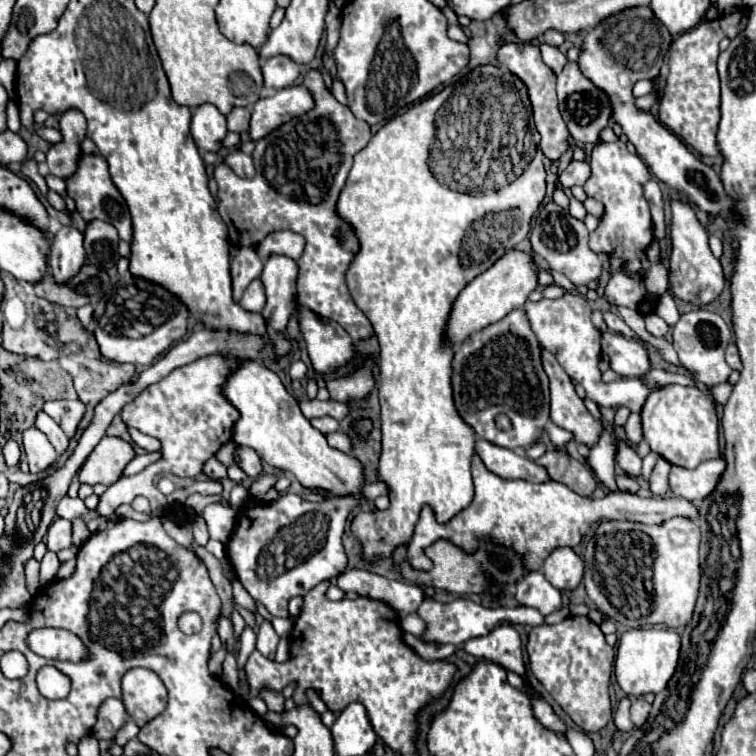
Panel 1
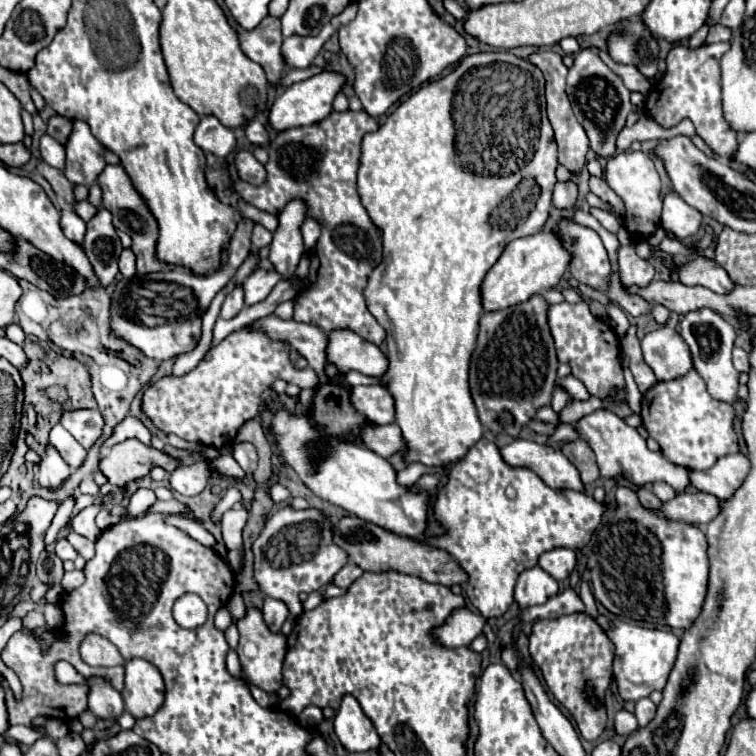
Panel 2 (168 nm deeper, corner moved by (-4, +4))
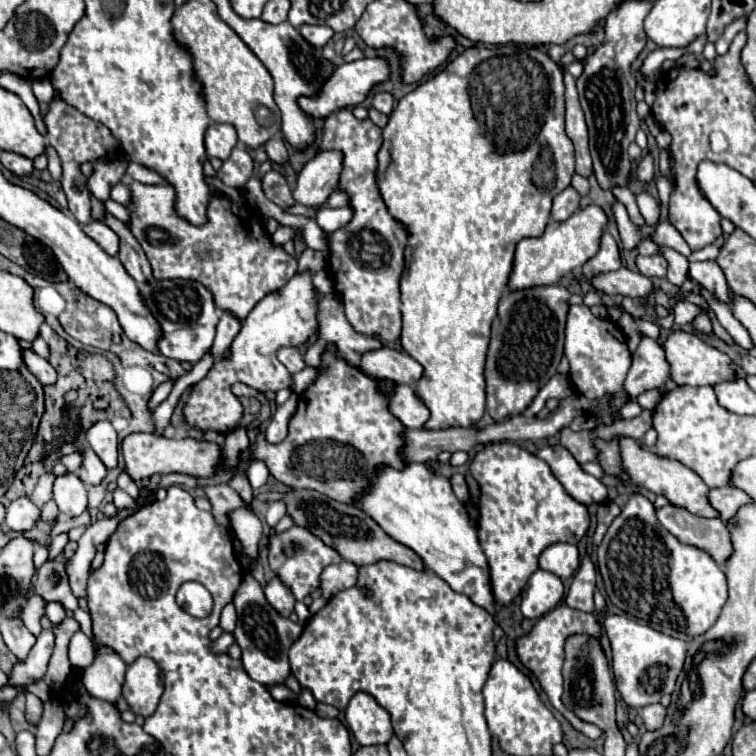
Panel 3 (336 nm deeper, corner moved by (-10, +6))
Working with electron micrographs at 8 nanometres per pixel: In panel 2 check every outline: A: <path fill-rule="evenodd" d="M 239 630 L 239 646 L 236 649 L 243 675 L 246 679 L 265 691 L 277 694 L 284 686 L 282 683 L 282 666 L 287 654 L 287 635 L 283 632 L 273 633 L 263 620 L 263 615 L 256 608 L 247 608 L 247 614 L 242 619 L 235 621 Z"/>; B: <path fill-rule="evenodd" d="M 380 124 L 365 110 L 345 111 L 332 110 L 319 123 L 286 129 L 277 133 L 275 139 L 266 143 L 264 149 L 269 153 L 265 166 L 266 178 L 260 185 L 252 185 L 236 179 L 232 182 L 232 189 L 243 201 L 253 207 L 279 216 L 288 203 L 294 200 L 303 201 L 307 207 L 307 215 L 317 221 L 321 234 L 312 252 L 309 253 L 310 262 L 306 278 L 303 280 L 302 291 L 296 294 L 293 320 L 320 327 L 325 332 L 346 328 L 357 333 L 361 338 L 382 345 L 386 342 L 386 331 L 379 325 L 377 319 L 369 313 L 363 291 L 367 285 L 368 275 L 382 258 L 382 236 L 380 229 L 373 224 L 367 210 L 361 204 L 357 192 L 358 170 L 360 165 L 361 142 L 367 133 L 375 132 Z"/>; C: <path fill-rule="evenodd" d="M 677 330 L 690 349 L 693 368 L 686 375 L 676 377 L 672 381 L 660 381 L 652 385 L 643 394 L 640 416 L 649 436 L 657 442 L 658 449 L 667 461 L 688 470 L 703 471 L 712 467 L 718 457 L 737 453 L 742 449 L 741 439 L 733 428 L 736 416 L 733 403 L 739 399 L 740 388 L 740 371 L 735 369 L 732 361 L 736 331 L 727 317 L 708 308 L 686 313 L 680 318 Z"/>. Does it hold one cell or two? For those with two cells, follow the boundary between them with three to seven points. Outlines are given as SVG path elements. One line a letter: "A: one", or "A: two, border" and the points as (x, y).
A: one
B: one
C: two, border (693, 367), (704, 381), (706, 389), (710, 394), (721, 401), (732, 404)

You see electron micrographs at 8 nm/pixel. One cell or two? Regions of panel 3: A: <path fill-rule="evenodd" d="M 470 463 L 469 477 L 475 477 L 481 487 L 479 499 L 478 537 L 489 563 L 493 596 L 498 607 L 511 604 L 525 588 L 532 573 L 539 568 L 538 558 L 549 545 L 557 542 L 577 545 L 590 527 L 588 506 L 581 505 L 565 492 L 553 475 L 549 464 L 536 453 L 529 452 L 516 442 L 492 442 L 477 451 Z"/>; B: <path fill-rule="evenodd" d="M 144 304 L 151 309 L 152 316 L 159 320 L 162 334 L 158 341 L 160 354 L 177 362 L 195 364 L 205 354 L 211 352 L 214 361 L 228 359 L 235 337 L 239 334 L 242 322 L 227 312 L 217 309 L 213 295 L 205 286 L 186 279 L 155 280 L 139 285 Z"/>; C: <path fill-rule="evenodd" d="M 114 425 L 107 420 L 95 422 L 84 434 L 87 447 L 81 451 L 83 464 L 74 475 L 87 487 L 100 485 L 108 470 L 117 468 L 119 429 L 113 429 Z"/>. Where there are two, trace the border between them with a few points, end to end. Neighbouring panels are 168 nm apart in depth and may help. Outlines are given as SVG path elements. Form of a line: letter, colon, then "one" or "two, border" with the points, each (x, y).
A: one
B: two, border (221, 313), (215, 327), (215, 336), (209, 349), (210, 351)
C: two, border (87, 447), (96, 454), (108, 469)

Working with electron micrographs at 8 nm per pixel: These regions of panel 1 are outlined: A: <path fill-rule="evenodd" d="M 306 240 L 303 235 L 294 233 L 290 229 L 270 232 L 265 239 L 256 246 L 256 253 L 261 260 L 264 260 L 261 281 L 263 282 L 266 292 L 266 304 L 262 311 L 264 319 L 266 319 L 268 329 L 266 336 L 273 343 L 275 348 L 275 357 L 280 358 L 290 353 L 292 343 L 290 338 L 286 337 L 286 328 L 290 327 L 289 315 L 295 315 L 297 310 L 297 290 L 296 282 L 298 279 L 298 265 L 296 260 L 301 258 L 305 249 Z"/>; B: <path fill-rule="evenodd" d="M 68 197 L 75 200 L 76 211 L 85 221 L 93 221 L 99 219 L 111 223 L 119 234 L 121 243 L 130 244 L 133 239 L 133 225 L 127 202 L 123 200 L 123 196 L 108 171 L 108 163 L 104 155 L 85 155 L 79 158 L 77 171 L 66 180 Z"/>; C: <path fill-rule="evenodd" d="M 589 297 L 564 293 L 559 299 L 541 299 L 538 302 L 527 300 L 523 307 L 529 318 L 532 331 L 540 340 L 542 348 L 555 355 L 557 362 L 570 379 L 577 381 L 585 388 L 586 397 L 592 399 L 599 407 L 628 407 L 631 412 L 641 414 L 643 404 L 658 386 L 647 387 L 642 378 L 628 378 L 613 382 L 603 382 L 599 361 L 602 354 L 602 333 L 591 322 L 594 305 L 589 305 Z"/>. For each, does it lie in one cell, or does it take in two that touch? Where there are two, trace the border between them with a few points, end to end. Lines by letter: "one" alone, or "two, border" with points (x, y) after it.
A: two, border (264, 260), (273, 253), (288, 255), (295, 260)
B: one
C: one

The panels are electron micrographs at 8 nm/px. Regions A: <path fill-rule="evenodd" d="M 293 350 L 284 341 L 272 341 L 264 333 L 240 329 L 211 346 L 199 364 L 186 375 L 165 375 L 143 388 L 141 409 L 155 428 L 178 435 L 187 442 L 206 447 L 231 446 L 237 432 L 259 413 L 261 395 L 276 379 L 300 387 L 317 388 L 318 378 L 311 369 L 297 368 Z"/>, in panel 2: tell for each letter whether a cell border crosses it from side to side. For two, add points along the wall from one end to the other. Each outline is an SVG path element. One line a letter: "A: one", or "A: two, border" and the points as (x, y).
A: one

